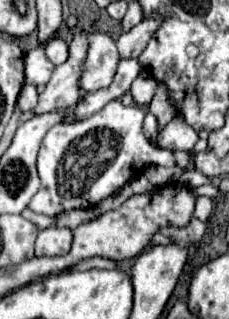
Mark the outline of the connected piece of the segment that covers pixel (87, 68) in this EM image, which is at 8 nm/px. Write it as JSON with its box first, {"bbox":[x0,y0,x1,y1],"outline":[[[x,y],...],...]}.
{"bbox":[79,30,119,92],"outline":[[[99,30],[89,32],[89,48],[83,60],[79,88],[85,92],[107,88],[107,84],[111,84],[115,76],[117,64],[119,64],[119,54],[113,38]]]}

